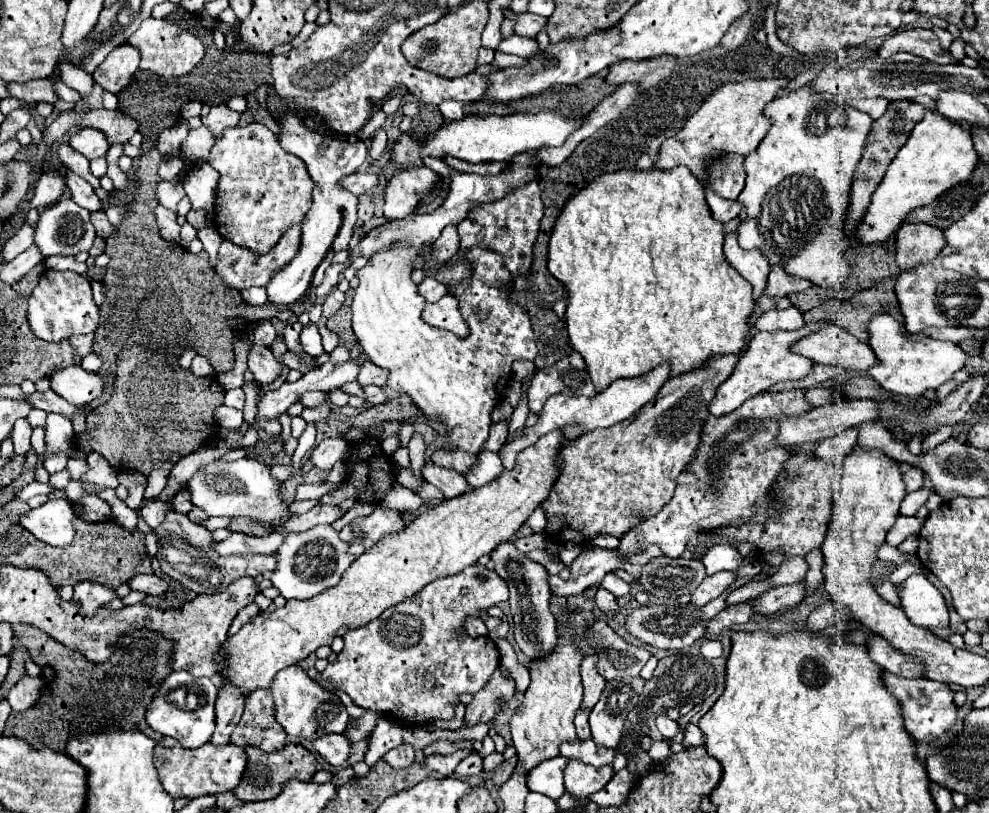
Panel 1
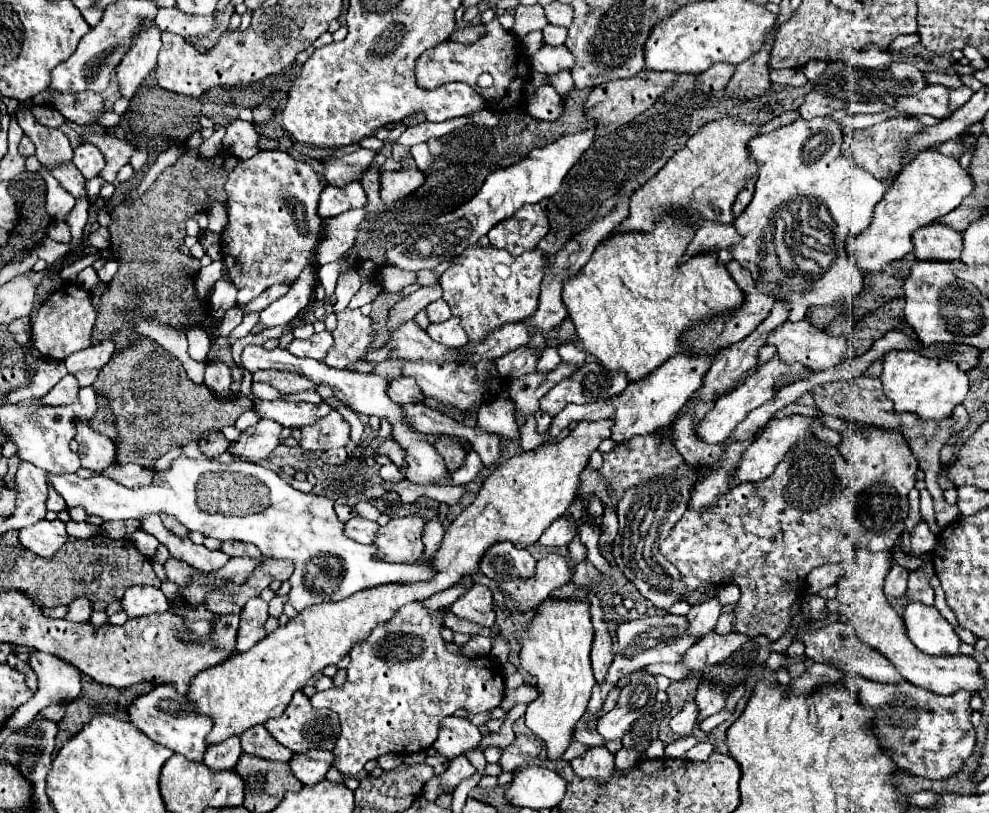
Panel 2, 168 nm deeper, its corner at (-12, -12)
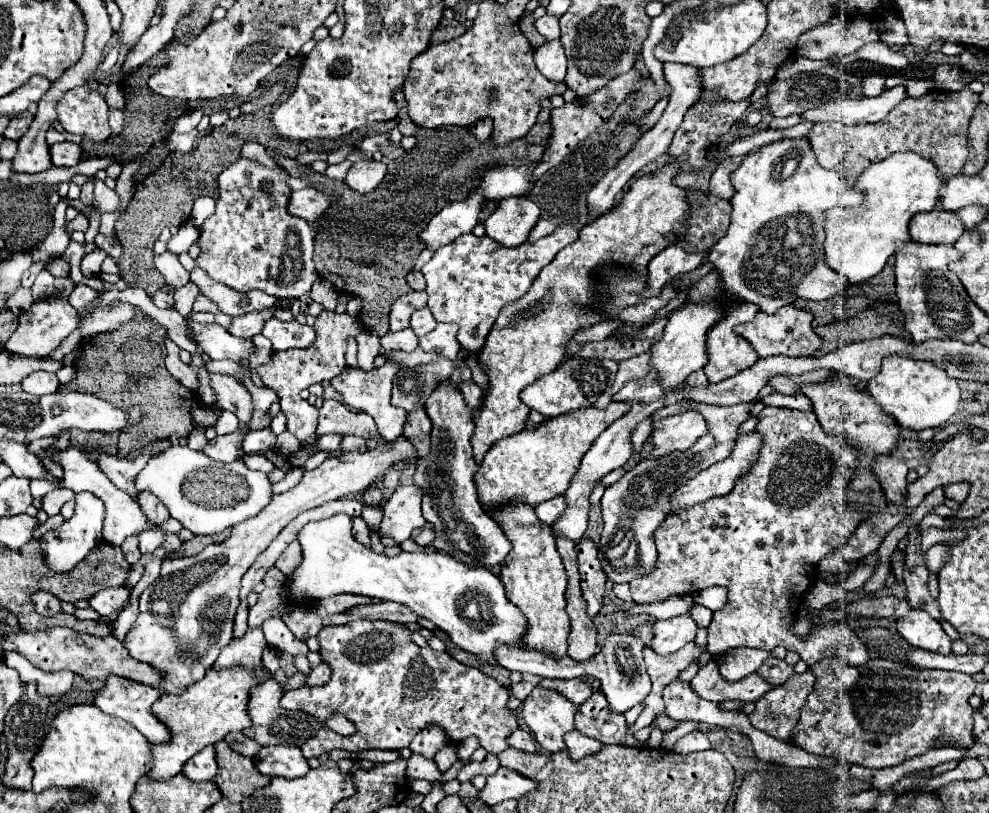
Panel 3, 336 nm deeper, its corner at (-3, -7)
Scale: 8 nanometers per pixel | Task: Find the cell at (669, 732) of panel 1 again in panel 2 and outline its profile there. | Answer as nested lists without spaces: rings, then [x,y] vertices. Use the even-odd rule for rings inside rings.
[[[686,703],[682,707],[682,711],[672,717],[670,721],[670,729],[678,735],[690,735],[690,731],[694,729],[696,725],[696,715],[698,715],[698,709],[696,709],[696,703]]]

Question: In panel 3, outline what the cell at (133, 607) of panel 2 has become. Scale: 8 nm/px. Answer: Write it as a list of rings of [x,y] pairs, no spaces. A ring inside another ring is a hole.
[[[125,586],[105,588],[105,590],[99,590],[99,592],[89,600],[89,608],[93,608],[93,610],[95,610],[97,614],[101,614],[101,616],[109,616],[109,614],[117,612],[129,596],[131,596],[131,590],[127,590]]]

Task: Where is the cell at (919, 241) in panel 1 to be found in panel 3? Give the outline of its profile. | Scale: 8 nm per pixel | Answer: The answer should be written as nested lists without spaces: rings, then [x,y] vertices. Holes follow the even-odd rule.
[[[941,206],[933,208],[931,212],[915,214],[909,222],[911,240],[923,244],[955,244],[963,230],[965,226],[957,214]]]

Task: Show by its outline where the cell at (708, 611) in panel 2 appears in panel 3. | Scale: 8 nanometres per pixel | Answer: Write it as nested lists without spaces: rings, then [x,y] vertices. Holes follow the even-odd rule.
[[[683,614],[683,618],[671,618],[671,620],[659,620],[653,624],[653,640],[651,650],[655,654],[671,654],[681,650],[685,644],[695,640],[697,624],[689,614]]]

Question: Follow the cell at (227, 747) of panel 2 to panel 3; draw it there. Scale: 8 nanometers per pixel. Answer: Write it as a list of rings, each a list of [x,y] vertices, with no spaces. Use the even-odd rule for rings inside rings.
[[[213,746],[203,748],[191,760],[187,760],[187,764],[183,768],[183,776],[187,776],[193,782],[213,780],[215,772],[217,772],[217,764],[215,764],[215,750],[213,750]]]

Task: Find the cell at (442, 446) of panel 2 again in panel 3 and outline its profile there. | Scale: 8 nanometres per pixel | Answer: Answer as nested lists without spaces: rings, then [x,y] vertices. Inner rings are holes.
[[[423,408],[407,412],[407,422],[403,426],[403,434],[405,434],[405,438],[409,438],[415,444],[419,456],[429,454],[429,450],[431,450],[431,442],[429,442],[431,420]]]

